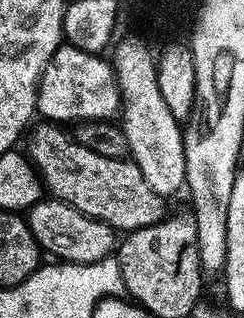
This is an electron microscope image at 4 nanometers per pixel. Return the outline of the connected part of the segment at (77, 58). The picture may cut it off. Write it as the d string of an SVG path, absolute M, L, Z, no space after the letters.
M72 45L58 46L57 52L50 57L49 62L41 70L41 78L37 81L37 111L45 114L49 121L56 121L58 124L67 125L72 119L77 121L109 121L118 114L119 92L117 81L113 74L112 66L104 63L101 55L88 55L86 51Z

